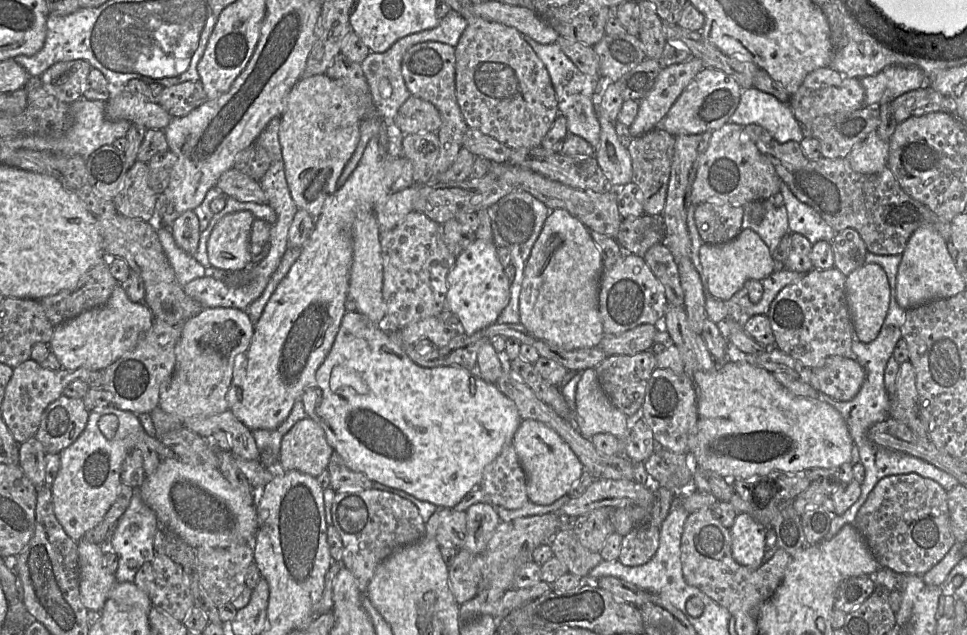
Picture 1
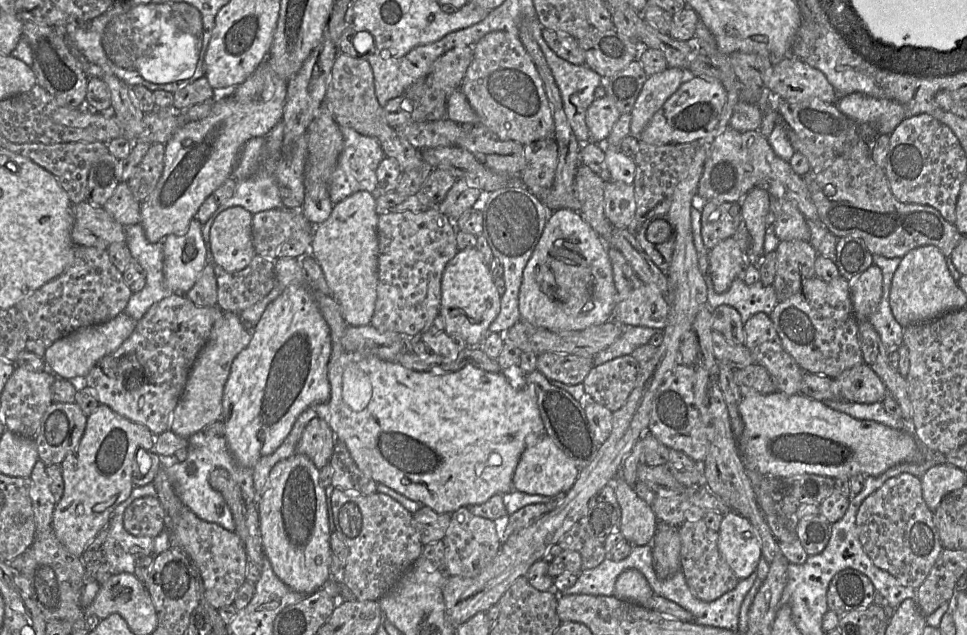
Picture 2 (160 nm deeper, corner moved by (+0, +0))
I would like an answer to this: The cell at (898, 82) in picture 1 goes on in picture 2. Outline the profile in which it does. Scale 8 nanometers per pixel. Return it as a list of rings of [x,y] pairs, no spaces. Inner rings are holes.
[[[851,93],[839,97],[836,105],[840,112],[855,122],[875,126],[878,134],[890,135],[906,118],[900,104],[862,93]]]

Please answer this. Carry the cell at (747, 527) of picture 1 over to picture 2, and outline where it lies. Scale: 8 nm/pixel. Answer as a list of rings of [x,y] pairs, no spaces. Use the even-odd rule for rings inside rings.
[[[734,511],[723,514],[718,548],[739,580],[756,571],[762,556],[758,532],[748,519]]]

